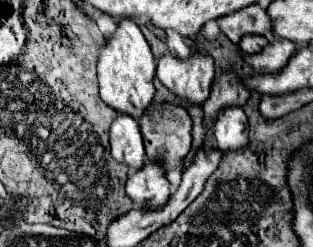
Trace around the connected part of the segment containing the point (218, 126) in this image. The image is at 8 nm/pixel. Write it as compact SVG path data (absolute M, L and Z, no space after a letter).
M227 108L219 114L215 126L213 126L213 136L217 140L219 152L237 152L247 146L247 132L245 124L247 116L243 108Z

